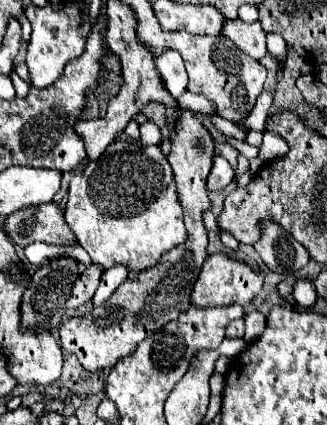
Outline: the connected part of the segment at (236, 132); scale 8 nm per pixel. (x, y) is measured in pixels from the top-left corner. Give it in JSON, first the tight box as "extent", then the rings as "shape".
{"extent":[210,115,246,143],"shape":[[[210,115],[210,119],[212,119],[212,123],[214,123],[222,133],[226,133],[226,135],[230,135],[230,137],[238,139],[240,143],[246,143],[246,139],[244,139],[244,135],[246,135],[246,133],[242,133],[234,123],[226,121],[226,119],[224,119],[224,117],[220,117],[220,115]]]}

